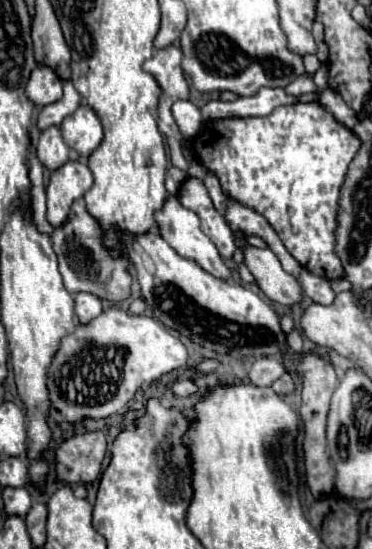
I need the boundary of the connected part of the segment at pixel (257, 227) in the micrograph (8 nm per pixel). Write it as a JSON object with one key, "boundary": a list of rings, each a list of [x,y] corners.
{"boundary":[[[226,198],[226,220],[230,224],[230,228],[234,230],[242,230],[246,234],[256,234],[260,238],[264,238],[270,246],[270,250],[280,258],[280,264],[282,268],[292,274],[292,276],[298,276],[302,266],[298,264],[296,258],[292,258],[292,254],[284,248],[282,240],[278,238],[278,234],[274,232],[274,228],[270,226],[270,222],[258,214],[256,210],[240,204],[238,200],[234,198]]]}

